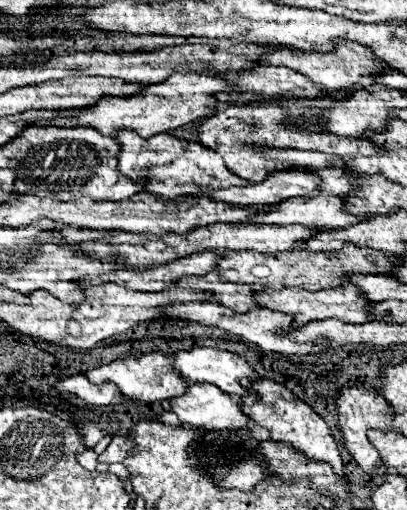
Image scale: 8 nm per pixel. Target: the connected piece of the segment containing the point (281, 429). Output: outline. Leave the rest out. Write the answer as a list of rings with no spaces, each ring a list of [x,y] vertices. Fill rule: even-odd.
[[[257,378],[257,382],[253,382],[253,394],[249,394],[249,398],[241,398],[241,406],[255,424],[269,430],[271,440],[291,444],[313,460],[329,462],[333,466],[333,470],[337,470],[337,474],[345,476],[337,442],[335,442],[329,426],[323,422],[323,418],[319,414],[313,412],[311,406],[307,406],[303,400],[295,398],[291,394],[291,390],[287,390],[285,386],[281,386],[273,380],[267,380],[267,378]],[[253,394],[257,394],[257,398],[253,398]]]

